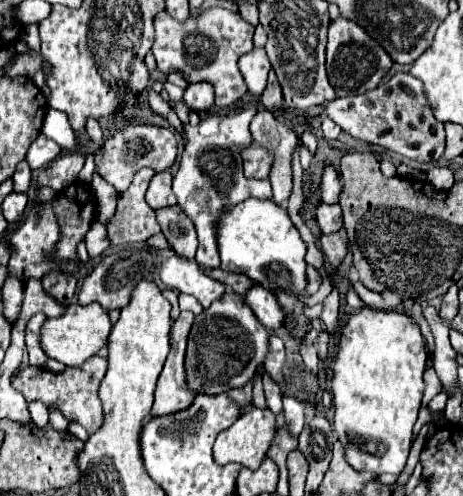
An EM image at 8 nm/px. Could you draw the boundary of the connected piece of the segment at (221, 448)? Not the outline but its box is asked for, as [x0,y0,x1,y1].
[214,408,276,470]

